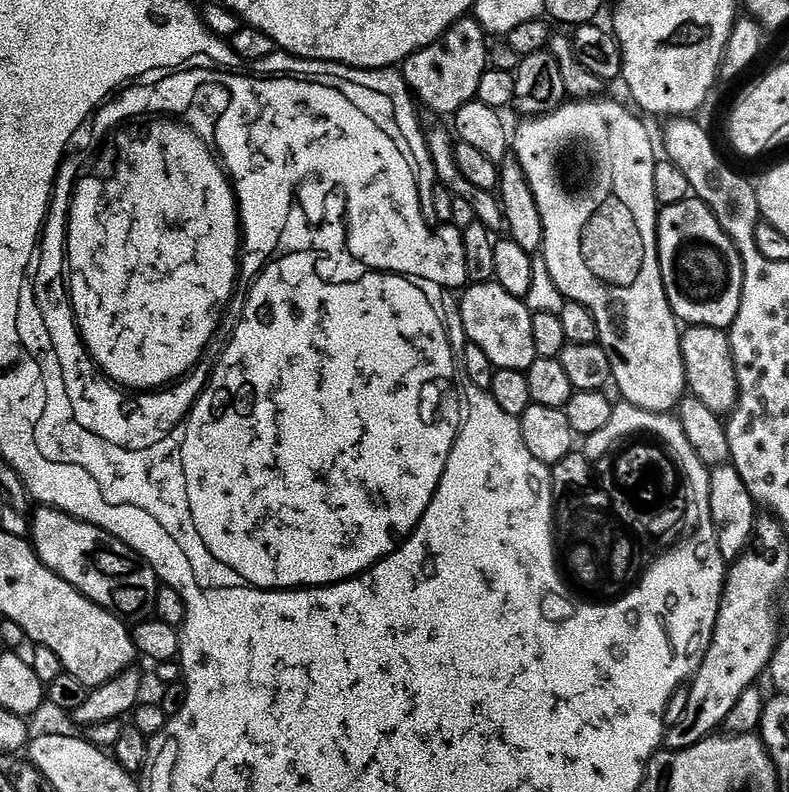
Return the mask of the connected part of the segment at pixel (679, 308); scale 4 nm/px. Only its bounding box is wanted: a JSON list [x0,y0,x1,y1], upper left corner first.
[656,198,744,329]

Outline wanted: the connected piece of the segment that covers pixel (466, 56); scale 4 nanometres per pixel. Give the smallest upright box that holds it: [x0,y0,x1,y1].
[402,16,490,116]

